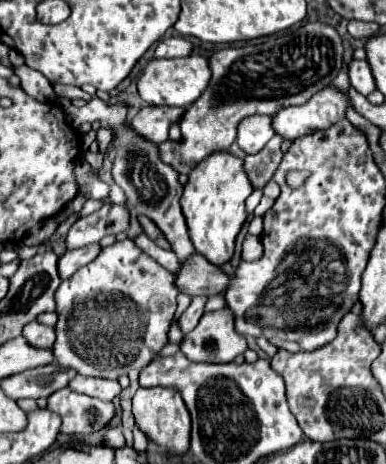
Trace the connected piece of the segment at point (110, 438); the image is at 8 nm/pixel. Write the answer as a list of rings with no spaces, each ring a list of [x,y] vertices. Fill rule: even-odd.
[[[108,428],[106,430],[106,444],[112,446],[112,448],[122,448],[126,446],[126,440],[122,436],[122,430],[120,428]]]

